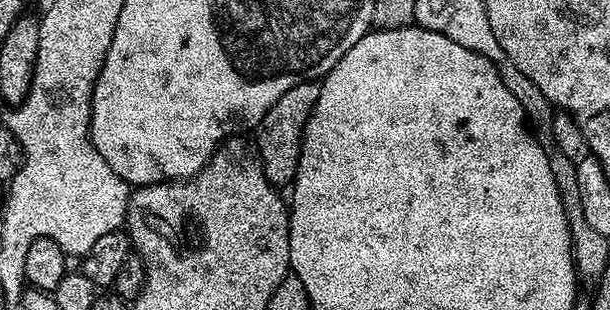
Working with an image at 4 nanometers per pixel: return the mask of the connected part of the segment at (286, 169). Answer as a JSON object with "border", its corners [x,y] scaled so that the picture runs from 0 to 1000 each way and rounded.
{"border":[[[513,258],[482,271],[482,284],[475,284],[475,297],[469,297],[469,310],[457,316],[441,348],[418,423],[416,455],[430,503],[430,529],[436,542],[439,577],[454,606],[477,603],[479,584],[485,577],[489,516],[498,461],[498,416],[523,306],[523,261]]]}

